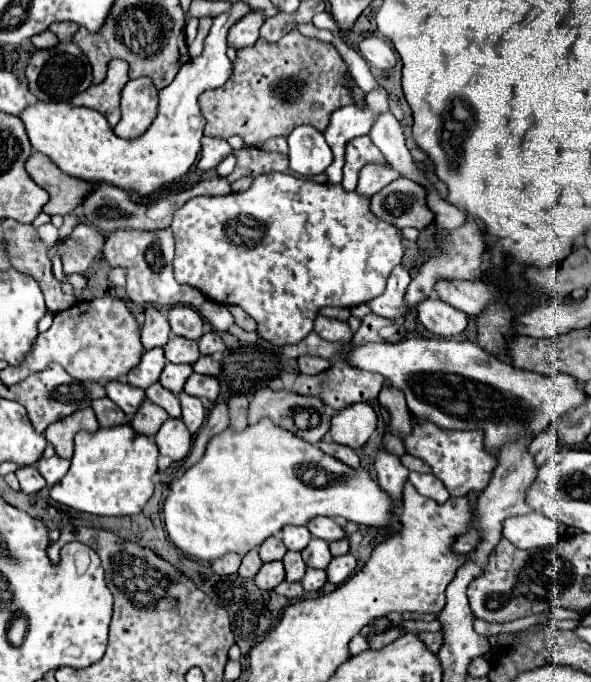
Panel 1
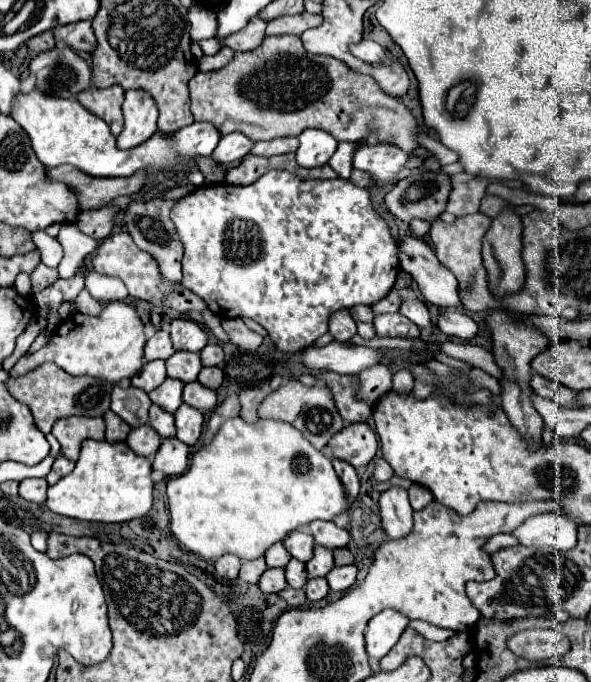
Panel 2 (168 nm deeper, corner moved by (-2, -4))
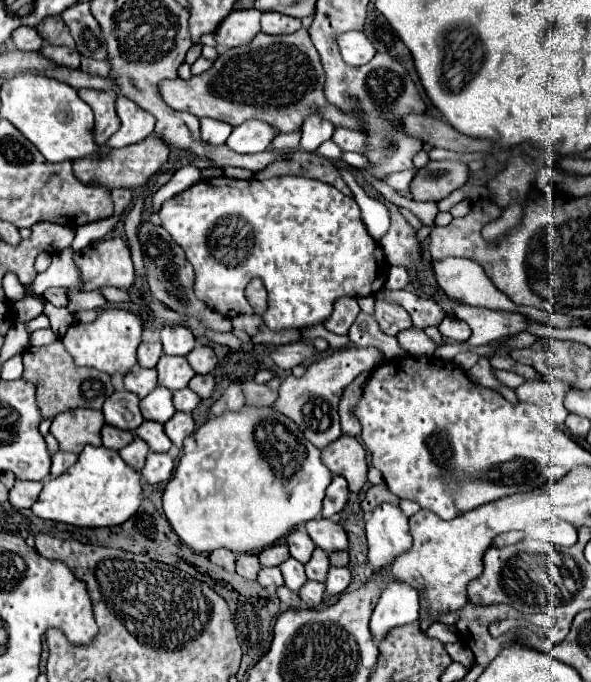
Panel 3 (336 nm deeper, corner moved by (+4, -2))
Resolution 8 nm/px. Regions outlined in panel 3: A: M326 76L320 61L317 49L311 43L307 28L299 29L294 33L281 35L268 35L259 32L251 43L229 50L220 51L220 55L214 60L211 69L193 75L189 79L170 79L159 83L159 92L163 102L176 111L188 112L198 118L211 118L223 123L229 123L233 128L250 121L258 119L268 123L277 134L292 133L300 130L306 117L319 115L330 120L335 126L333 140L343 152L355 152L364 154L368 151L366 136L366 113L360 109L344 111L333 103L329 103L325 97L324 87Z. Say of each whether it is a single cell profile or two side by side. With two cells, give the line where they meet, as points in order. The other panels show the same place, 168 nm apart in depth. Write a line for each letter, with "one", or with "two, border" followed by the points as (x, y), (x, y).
A: two, border (336, 128), (341, 126), (365, 132)

